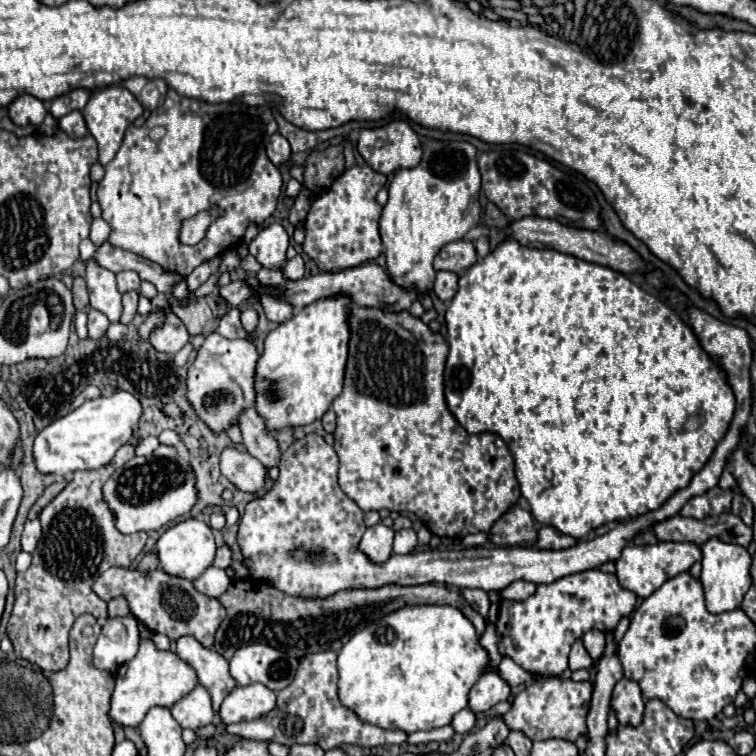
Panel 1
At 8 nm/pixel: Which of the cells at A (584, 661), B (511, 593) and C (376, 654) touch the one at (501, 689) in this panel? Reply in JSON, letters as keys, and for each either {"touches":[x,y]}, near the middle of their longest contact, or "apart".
{"A":"apart","B":"apart","C":{"touches":[471,688]}}

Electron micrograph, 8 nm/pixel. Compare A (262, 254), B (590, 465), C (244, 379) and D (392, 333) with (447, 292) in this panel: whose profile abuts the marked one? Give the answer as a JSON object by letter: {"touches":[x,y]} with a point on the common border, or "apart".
{"A":"apart","B":{"touches":[456,291]},"C":"apart","D":"apart"}

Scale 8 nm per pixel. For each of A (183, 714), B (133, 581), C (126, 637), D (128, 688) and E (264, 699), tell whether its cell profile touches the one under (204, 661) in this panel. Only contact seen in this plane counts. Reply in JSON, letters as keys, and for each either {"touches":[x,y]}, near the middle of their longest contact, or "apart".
{"A":{"touches":[209,695]},"B":{"touches":[195,639]},"C":"apart","D":{"touches":[189,665]},"E":{"touches":[225,697]}}

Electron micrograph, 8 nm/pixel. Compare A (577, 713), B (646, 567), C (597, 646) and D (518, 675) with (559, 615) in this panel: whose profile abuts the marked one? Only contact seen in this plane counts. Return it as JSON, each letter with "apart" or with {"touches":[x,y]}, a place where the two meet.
{"A":{"touches":[546,677]},"B":{"touches":[625,588]},"C":{"touches":[592,629]},"D":{"touches":[520,666]}}

